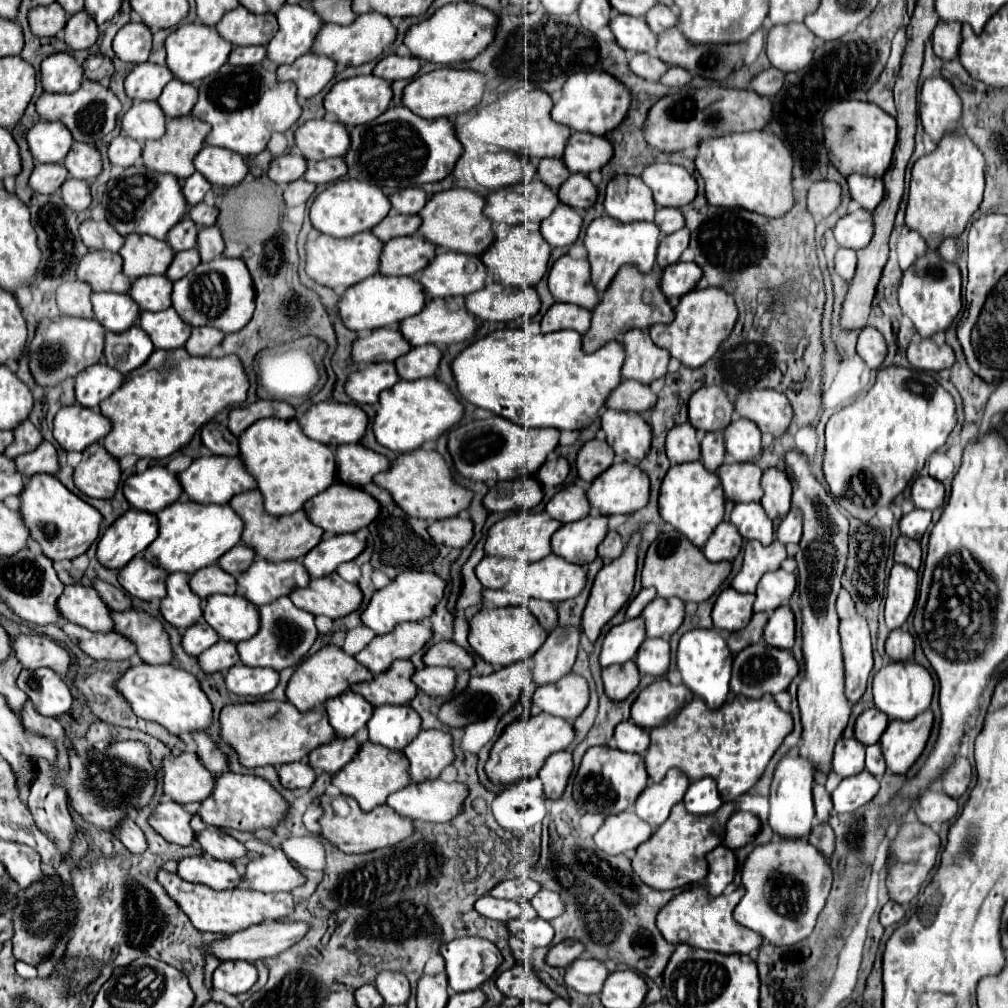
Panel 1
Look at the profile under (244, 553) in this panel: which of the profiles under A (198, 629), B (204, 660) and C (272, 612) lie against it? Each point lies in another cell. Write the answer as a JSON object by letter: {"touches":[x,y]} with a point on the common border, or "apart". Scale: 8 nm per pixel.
{"A":"apart","B":"apart","C":"apart"}

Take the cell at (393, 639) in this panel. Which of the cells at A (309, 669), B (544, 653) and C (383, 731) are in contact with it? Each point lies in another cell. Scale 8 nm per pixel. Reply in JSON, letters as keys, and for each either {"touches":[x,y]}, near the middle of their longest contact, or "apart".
{"A":{"touches":[363,665]},"B":"apart","C":"apart"}

